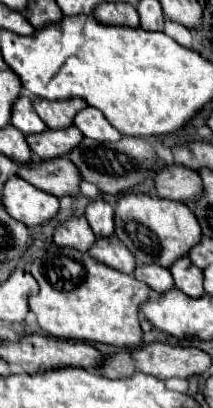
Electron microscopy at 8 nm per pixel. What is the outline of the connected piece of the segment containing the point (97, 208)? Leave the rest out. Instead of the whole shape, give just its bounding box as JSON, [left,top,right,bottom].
[86,201,114,237]

